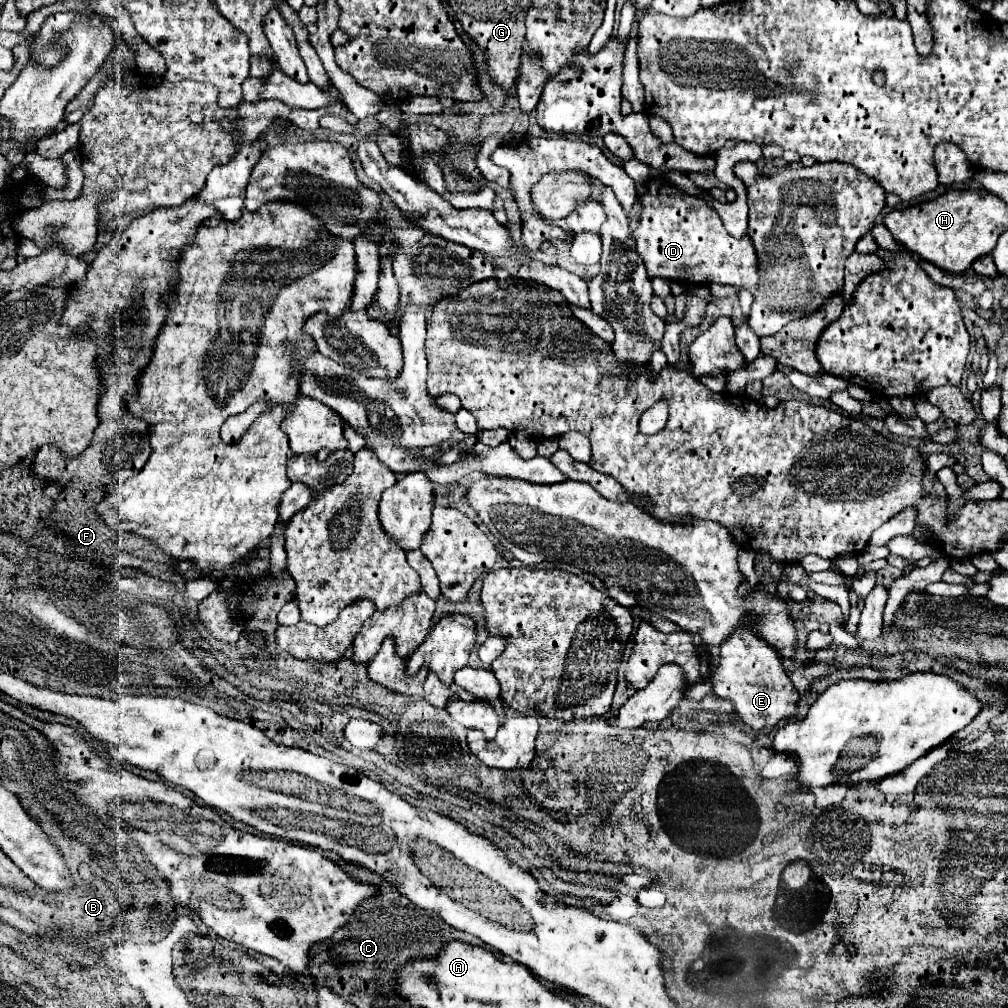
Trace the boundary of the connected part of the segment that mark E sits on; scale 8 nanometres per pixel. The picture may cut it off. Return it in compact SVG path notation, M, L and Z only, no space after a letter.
M748 624L736 628L728 634L724 644L720 644L720 660L718 670L712 676L712 686L720 698L734 702L734 710L742 722L754 730L772 728L798 714L794 706L798 702L798 692L788 680L780 656L776 656L776 650L772 650L772 646L766 644L766 640L762 640Z

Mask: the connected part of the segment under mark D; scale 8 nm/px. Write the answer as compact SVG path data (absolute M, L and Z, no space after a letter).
M650 178L642 196L642 222L634 230L636 250L644 258L648 276L688 284L730 284L738 290L758 292L758 256L748 234L734 238L726 232L720 214L704 200L684 196L666 178Z

